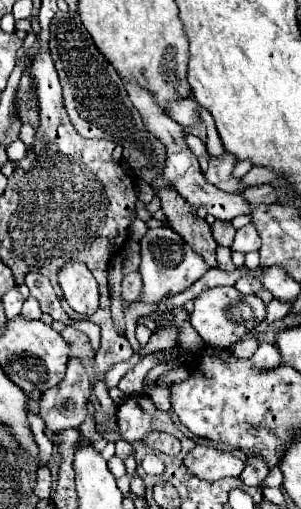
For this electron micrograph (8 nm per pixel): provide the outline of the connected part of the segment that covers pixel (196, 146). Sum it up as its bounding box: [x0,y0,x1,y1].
[185,134,211,161]

